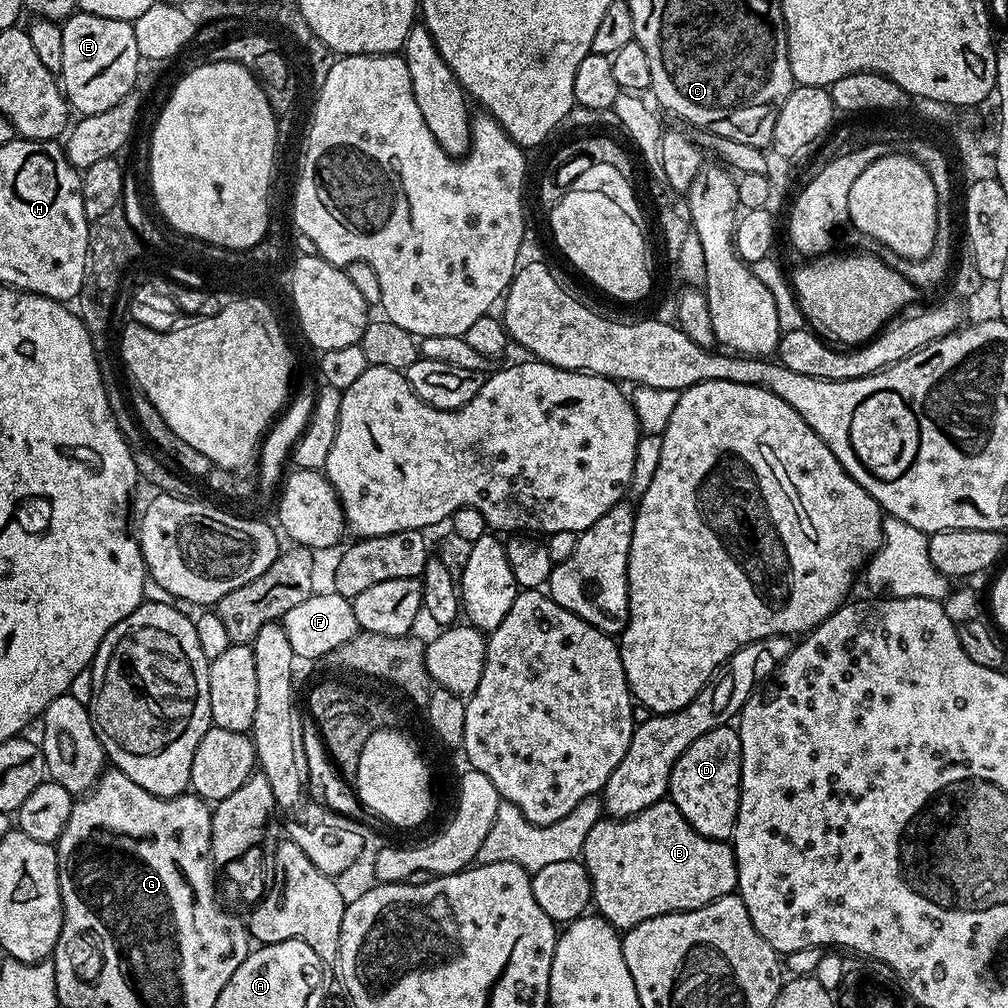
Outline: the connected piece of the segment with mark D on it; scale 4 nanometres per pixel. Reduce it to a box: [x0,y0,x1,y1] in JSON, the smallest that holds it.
[668,724,741,839]

